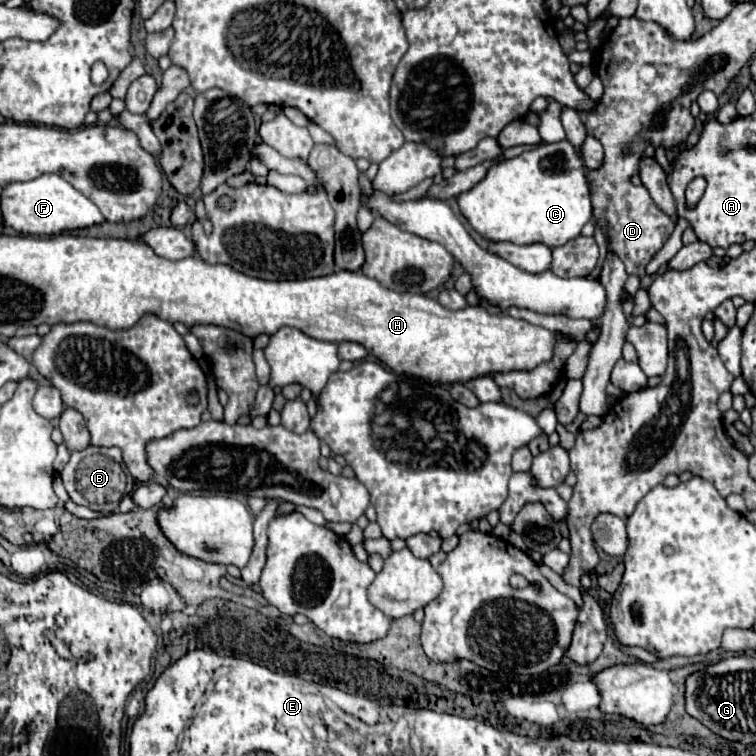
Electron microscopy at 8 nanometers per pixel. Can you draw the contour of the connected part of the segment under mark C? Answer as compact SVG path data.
M568 140L542 144L536 150L522 152L520 156L504 160L496 168L490 168L482 182L478 182L474 188L458 196L458 208L460 208L460 214L468 220L468 224L486 240L514 242L514 244L542 242L550 248L564 246L568 240L578 238L582 226L592 220L586 168L582 164L582 158L568 144Z

